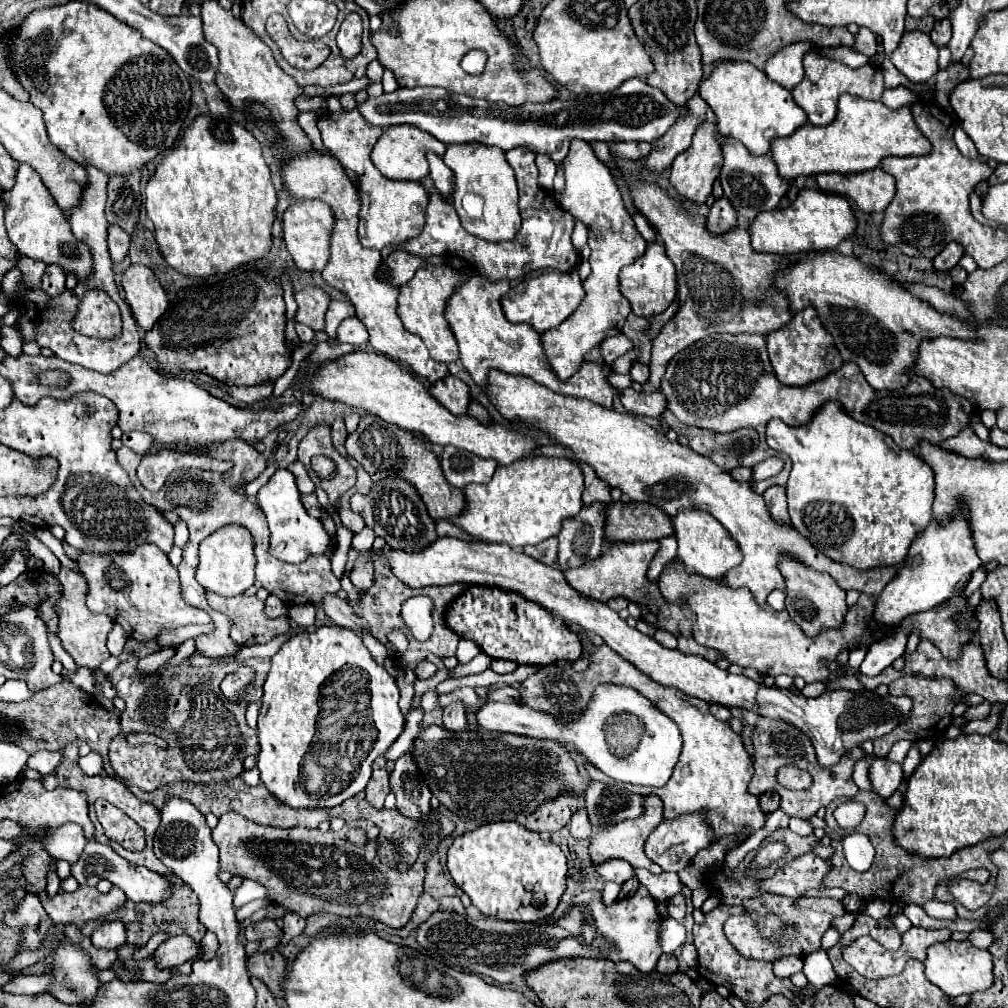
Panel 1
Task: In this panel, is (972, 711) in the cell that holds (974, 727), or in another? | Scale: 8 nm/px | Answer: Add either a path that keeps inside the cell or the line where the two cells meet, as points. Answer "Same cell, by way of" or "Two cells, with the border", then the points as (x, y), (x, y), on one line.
Two cells, with the border (967, 721), (986, 720), (986, 718), (990, 717), (992, 706)

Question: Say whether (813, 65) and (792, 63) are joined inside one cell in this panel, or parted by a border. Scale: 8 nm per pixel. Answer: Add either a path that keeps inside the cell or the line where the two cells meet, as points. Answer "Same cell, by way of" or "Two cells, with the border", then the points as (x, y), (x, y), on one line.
Two cells, with the border (792, 91), (802, 81), (804, 75), (803, 57), (809, 51), (814, 49)

